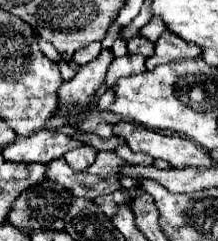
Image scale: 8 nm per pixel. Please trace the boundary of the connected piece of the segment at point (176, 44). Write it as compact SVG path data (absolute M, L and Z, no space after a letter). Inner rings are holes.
M165 30L159 36L159 40L155 42L155 54L147 58L145 66L148 71L151 71L155 69L157 64L173 62L173 60L185 60L185 58L197 58L199 54L201 52L195 44L189 44L183 38Z

